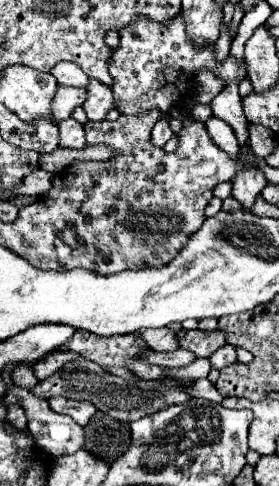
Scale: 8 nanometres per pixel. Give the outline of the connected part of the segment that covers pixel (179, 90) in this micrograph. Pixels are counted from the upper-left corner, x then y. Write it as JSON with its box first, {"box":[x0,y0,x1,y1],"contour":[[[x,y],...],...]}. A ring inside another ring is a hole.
{"box":[108,16,246,116],"contour":[[[176,16],[170,28],[148,24],[148,20],[138,20],[132,24],[132,28],[124,28],[124,32],[120,32],[120,46],[112,52],[108,66],[114,78],[112,92],[118,102],[118,112],[128,116],[140,116],[152,108],[172,112],[172,108],[184,104],[190,92],[192,72],[198,68],[214,68],[218,76],[226,80],[226,84],[236,80],[240,68],[246,70],[246,64],[236,62],[232,56],[228,56],[224,64],[216,64],[212,46],[194,50],[186,36],[186,24],[182,16]]]}

